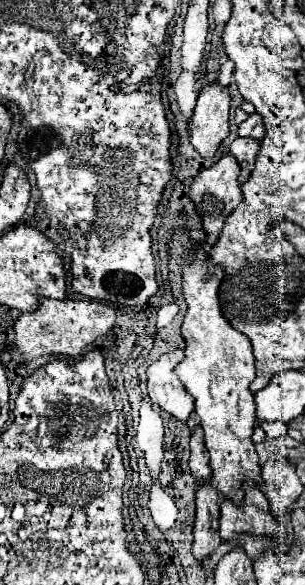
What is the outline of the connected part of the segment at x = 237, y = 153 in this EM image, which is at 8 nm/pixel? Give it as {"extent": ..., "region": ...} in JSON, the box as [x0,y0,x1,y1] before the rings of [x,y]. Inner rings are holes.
{"extent":[231,137,259,183],"region":[[[237,137],[231,145],[231,155],[239,161],[241,165],[241,175],[239,175],[239,183],[245,183],[253,171],[253,151],[259,151],[259,141],[255,139],[241,139]]]}

